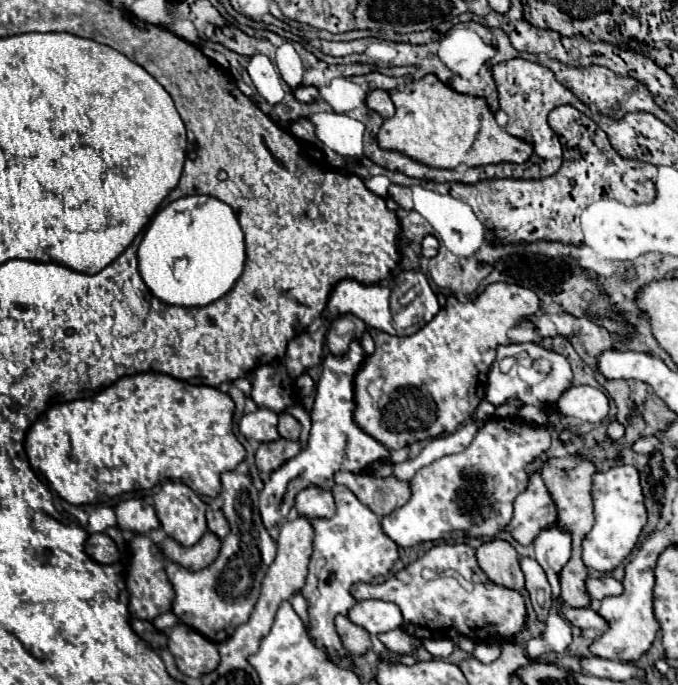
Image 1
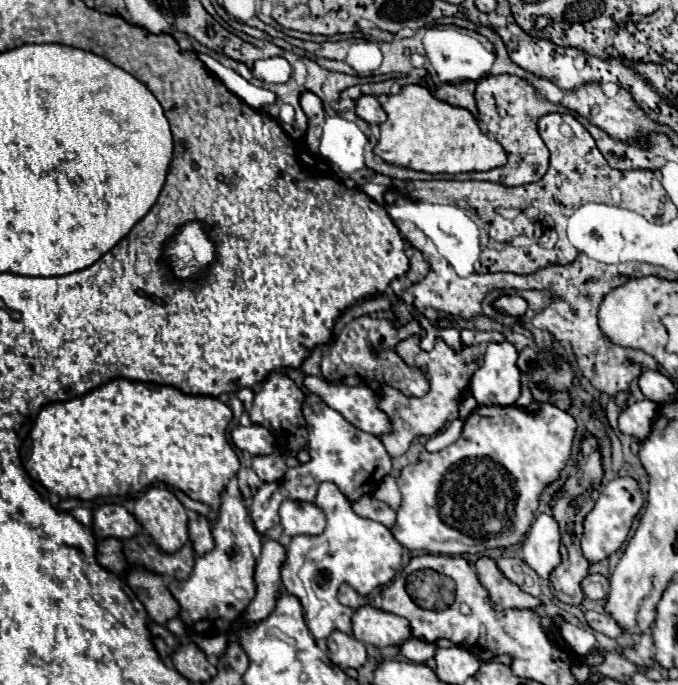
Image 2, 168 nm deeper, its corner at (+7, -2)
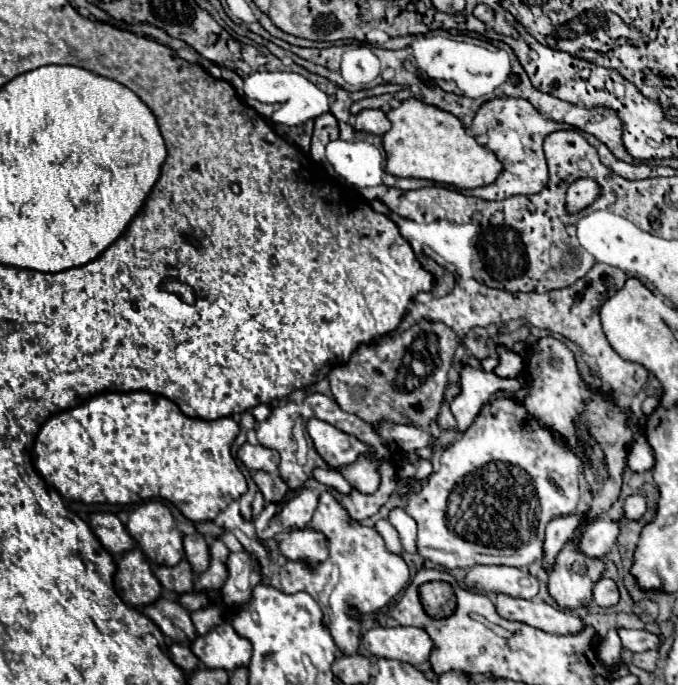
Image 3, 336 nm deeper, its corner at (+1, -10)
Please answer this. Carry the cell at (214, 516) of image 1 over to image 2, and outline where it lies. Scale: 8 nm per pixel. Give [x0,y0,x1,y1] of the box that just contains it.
[188,515,214,555]

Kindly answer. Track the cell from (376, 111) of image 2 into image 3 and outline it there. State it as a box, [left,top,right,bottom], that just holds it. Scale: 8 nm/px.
[354,109,390,137]

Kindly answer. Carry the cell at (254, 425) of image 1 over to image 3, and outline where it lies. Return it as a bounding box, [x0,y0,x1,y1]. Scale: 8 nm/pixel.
[238,443,280,473]

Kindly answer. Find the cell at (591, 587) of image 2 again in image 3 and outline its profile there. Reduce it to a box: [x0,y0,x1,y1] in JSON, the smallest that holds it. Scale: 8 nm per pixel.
[594,577,618,607]

